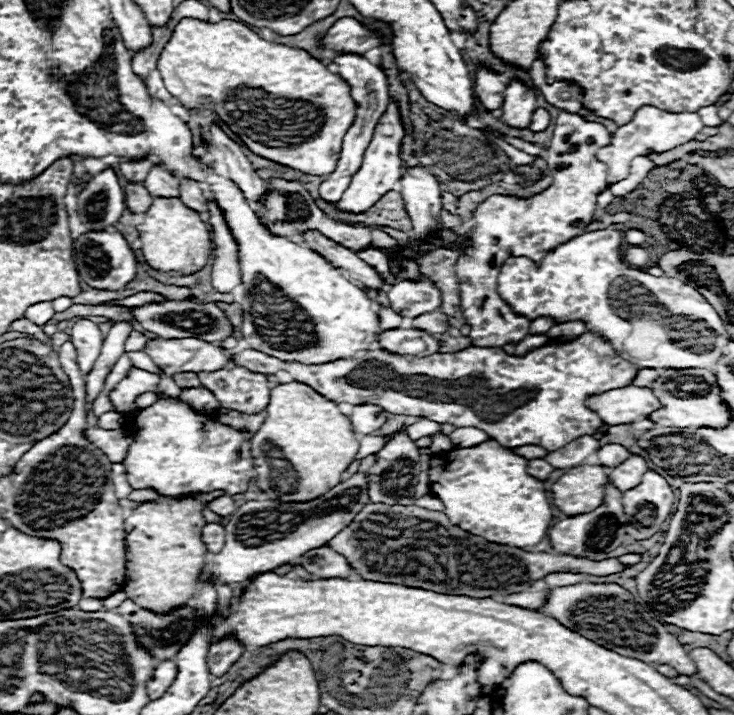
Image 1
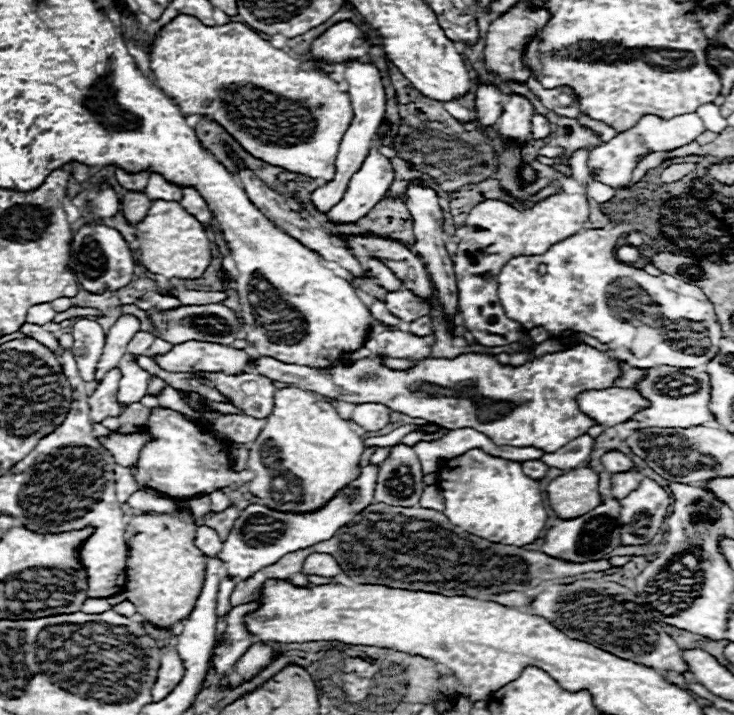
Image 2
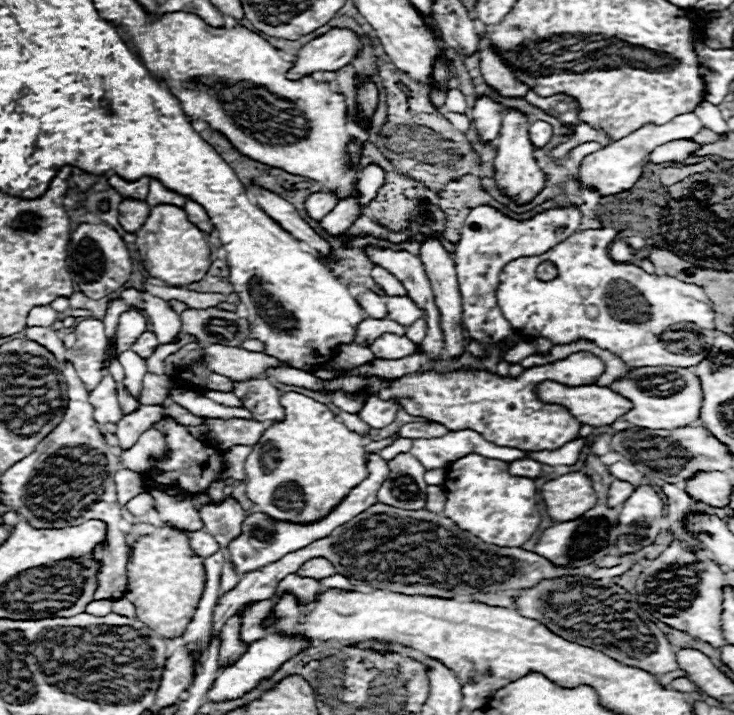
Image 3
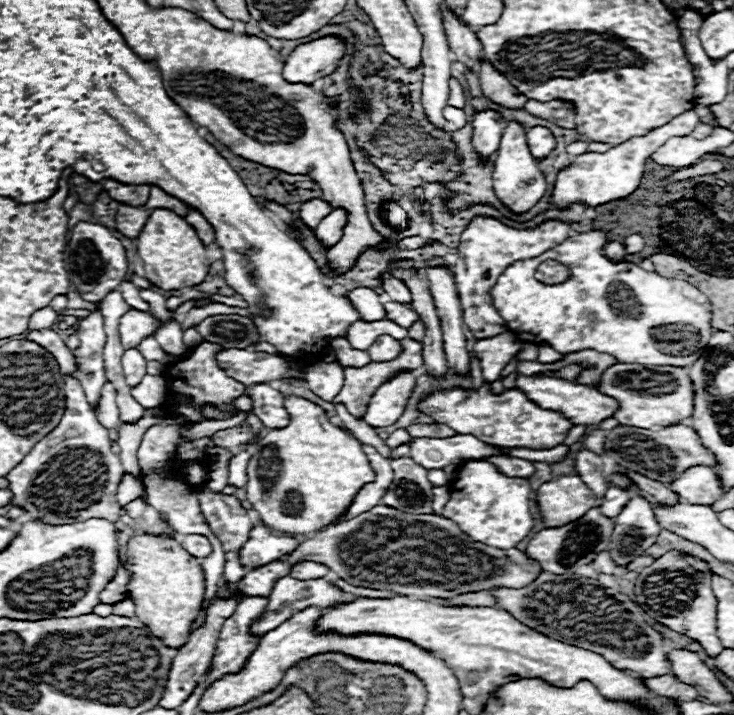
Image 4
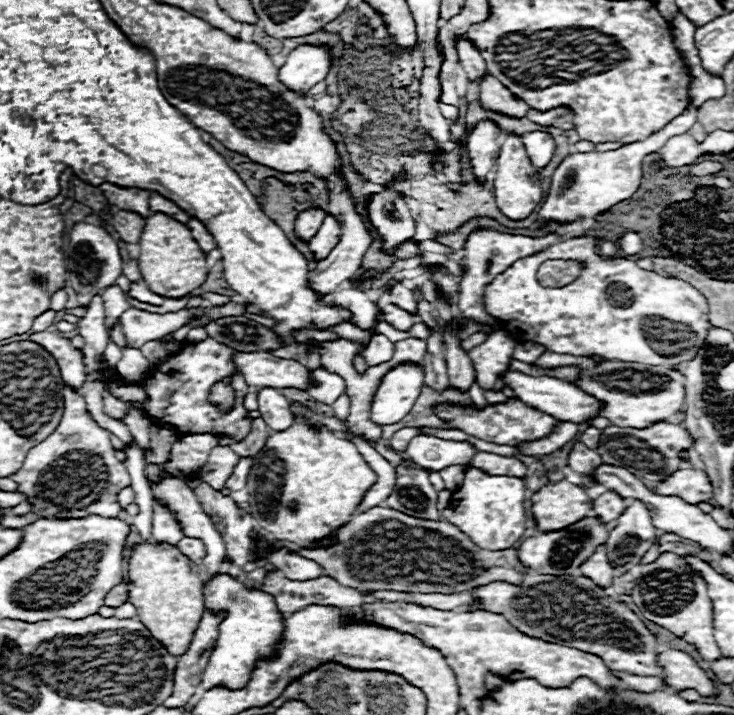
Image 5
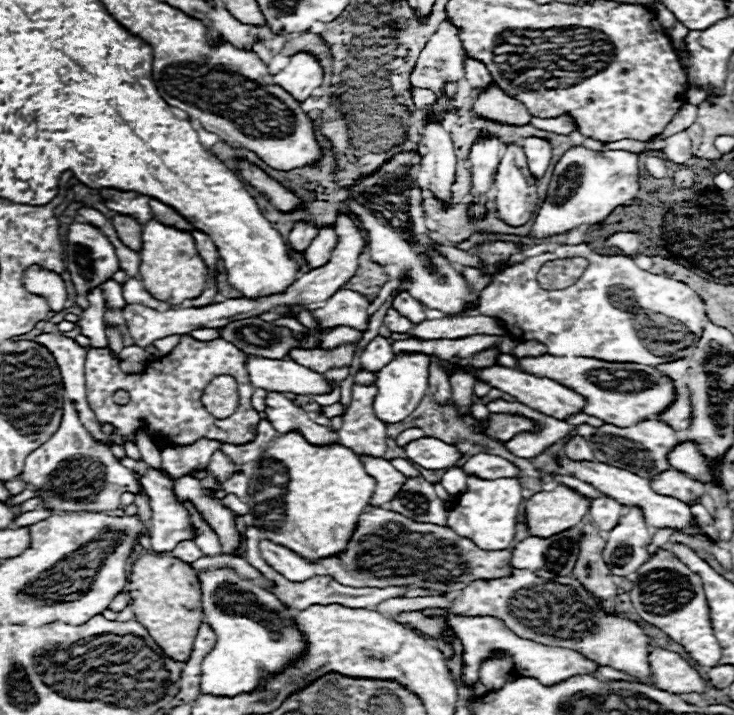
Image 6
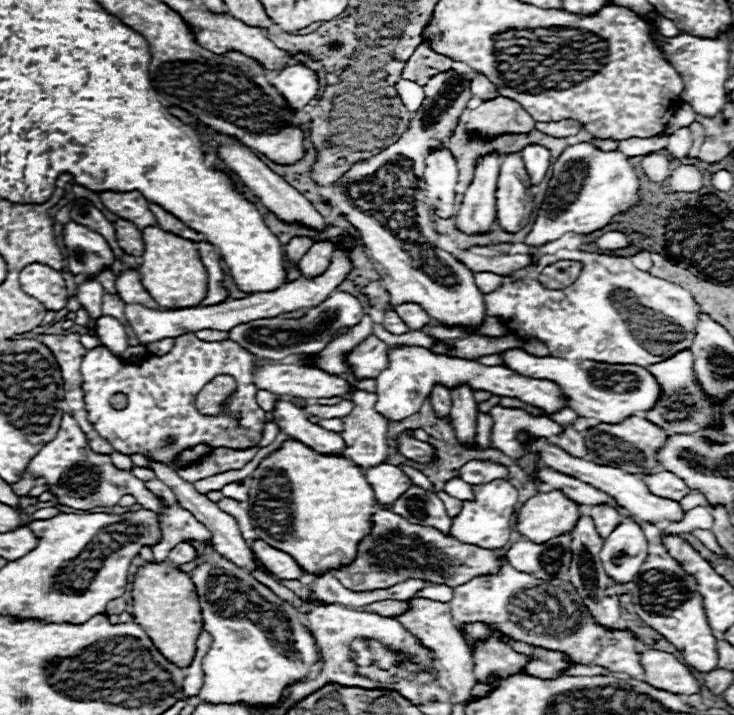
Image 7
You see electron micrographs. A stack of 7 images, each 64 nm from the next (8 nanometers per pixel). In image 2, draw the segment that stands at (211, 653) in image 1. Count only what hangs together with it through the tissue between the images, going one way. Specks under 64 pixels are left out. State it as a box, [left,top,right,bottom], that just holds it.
[214,606,254,676]

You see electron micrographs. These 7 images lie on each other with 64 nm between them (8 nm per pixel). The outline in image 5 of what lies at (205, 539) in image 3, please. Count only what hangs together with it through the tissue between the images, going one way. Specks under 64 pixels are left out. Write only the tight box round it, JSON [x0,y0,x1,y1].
[178,538,206,562]

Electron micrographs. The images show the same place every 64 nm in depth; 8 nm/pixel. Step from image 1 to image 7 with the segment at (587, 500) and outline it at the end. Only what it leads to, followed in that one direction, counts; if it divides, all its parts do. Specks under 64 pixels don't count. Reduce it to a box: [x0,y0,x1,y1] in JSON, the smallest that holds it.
[516,490,580,544]

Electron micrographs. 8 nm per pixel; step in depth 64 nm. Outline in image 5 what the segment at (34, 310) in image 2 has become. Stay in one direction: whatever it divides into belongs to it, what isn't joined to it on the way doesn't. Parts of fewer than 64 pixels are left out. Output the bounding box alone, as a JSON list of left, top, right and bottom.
[32,310,56,332]

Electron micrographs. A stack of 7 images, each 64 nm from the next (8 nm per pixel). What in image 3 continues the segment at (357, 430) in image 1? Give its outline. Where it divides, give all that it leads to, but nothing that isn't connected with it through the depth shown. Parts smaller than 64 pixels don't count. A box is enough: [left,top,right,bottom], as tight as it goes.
[358,394,398,428]

